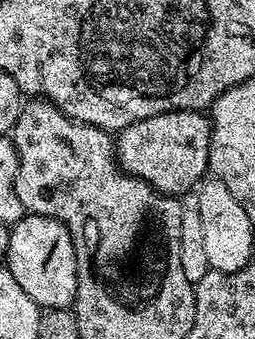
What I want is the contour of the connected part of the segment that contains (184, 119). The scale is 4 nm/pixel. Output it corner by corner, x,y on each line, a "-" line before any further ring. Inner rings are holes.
170,110
137,120
118,131
115,157
126,174
137,176
161,194
182,196
194,191
208,173
211,120
197,110

